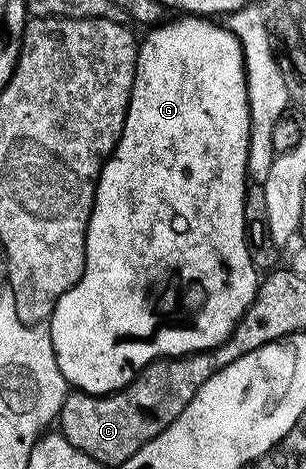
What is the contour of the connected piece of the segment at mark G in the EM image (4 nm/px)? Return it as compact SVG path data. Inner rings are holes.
M175 16L172 22L152 25L148 34L138 43L135 61L135 79L123 130L115 149L106 155L95 180L95 196L91 200L91 212L87 215L87 239L85 240L85 264L81 280L69 288L51 311L49 329L51 343L61 368L61 376L68 387L84 394L114 394L129 385L140 370L160 358L182 358L210 352L230 338L235 326L243 319L243 313L251 307L259 288L261 274L255 271L251 250L247 247L247 151L251 148L251 113L247 103L247 73L243 70L243 49L233 31L207 16Z

